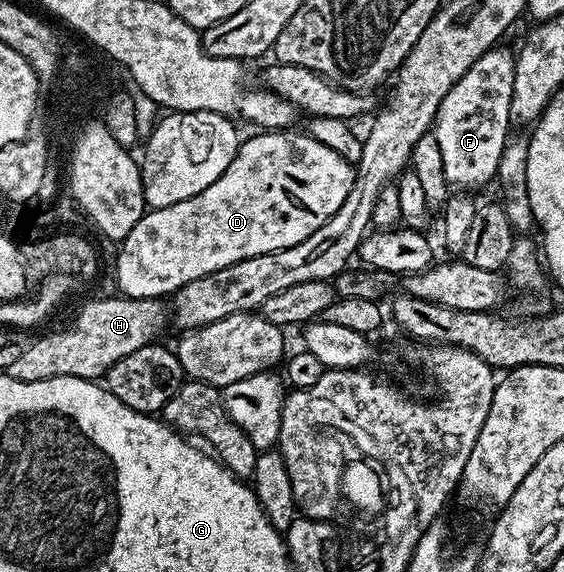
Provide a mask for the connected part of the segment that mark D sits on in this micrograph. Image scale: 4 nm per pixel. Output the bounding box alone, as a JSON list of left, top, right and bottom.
[117,131,354,298]

